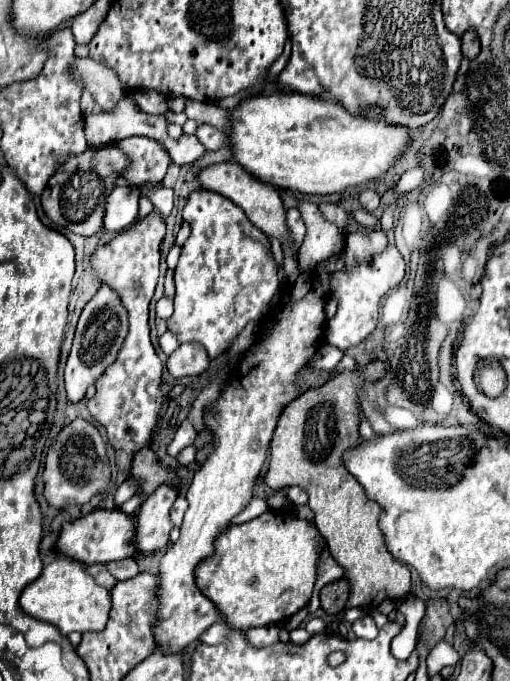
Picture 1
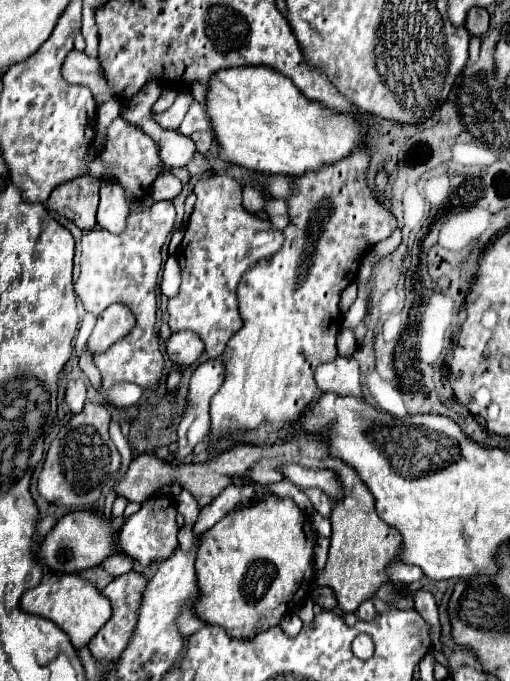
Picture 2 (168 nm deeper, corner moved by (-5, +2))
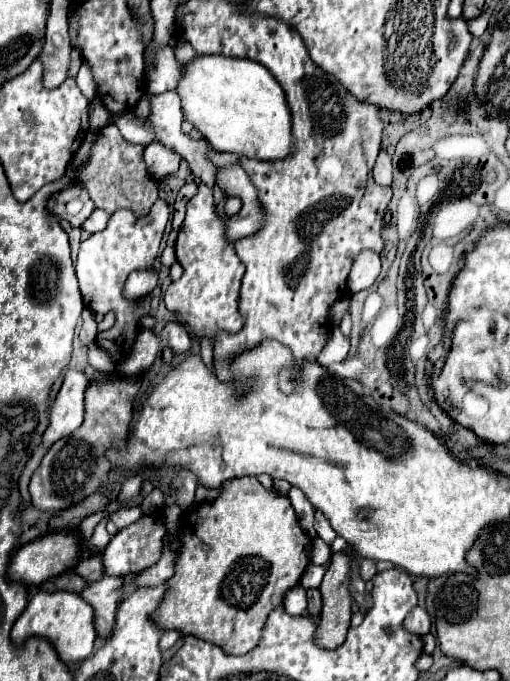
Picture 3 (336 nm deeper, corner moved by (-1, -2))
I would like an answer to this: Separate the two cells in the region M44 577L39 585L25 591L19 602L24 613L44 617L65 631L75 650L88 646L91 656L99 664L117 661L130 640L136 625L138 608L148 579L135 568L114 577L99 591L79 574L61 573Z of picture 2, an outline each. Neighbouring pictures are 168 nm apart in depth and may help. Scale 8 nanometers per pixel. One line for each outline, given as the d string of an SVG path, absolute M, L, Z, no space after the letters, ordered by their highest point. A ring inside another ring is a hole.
M135 568L132 571L114 577L114 579L102 589L101 594L107 597L111 602L112 615L106 625L103 625L102 629L100 629L97 635L88 643L91 656L93 656L94 660L99 664L117 661L122 651L125 650L136 625L138 608L143 598L142 593L145 591L147 582L148 579L144 577L139 569Z
M61 573L44 577L39 585L25 591L19 602L24 613L44 617L65 631L75 650L88 646L88 643L106 625L112 615L111 602L79 574Z

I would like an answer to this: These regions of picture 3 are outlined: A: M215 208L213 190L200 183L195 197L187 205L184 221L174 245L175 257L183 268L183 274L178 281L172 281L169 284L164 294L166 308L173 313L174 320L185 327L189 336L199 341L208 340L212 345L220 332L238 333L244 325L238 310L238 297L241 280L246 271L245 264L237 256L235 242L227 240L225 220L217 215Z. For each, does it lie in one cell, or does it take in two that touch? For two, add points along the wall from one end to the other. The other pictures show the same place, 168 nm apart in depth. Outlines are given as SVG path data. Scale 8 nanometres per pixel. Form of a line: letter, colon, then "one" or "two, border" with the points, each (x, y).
A: one

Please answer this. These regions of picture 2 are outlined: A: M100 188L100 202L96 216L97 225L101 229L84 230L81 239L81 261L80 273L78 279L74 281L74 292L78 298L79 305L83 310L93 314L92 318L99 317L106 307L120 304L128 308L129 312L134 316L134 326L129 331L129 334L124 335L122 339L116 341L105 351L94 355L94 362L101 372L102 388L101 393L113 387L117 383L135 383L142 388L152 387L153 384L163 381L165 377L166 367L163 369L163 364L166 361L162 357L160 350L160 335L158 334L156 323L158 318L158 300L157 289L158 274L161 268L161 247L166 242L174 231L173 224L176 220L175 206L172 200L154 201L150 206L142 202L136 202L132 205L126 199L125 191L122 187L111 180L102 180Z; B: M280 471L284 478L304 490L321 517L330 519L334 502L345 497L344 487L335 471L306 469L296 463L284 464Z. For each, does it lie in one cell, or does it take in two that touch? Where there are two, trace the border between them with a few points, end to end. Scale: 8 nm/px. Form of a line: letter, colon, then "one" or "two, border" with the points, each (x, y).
A: two, border (133, 205), (120, 232), (113, 233), (103, 228), (101, 229)
B: two, border (304, 490), (317, 487), (333, 502)

